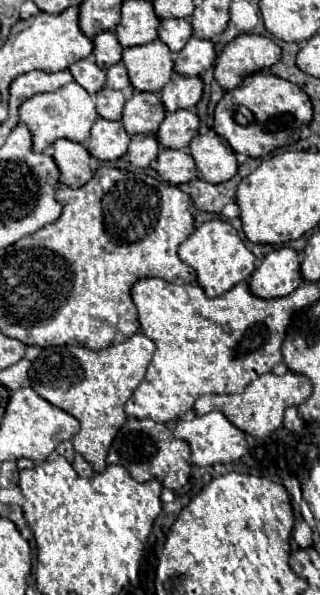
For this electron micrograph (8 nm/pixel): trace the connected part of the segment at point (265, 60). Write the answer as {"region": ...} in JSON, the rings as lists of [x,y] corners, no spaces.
{"region":[[[239,34],[217,58],[215,80],[223,90],[233,90],[245,76],[271,68],[279,56],[281,48],[275,40],[259,34]]]}

